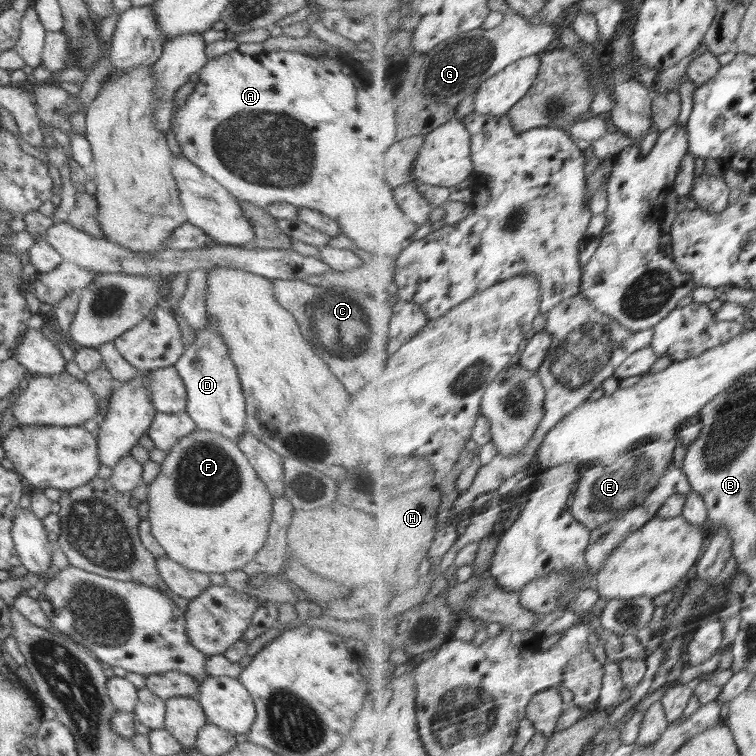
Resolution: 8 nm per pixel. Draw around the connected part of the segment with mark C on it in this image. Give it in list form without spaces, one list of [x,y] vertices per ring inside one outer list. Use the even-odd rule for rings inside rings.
[[[302,280],[271,281],[275,299],[297,320],[303,336],[312,340],[314,350],[324,358],[332,374],[340,378],[350,394],[356,394],[380,371],[386,376],[389,342],[392,342],[392,319],[397,311],[393,298],[373,297],[351,289],[327,289]],[[334,346],[338,346],[338,350]]]

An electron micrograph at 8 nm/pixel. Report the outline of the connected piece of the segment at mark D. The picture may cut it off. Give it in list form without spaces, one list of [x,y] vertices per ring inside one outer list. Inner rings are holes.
[[[208,323],[203,331],[195,334],[195,342],[185,348],[183,355],[174,367],[184,381],[187,392],[186,412],[196,423],[198,430],[214,432],[228,438],[234,444],[240,435],[246,432],[246,411],[243,388],[238,378],[238,371],[228,354],[228,345],[220,331]]]

